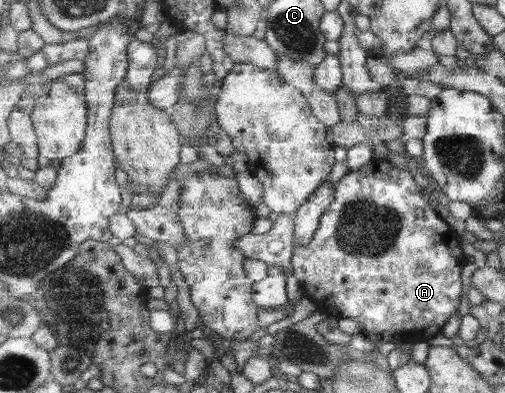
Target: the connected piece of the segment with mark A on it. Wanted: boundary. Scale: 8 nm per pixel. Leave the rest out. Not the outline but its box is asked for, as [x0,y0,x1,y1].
[292,159,467,347]

